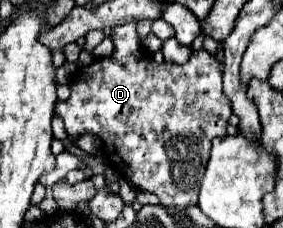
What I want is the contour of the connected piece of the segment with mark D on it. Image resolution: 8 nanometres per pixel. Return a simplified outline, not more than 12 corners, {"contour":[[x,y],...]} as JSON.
{"contour":[[135,23],[57,113],[163,207],[197,205],[231,103],[205,49],[157,65]]}

